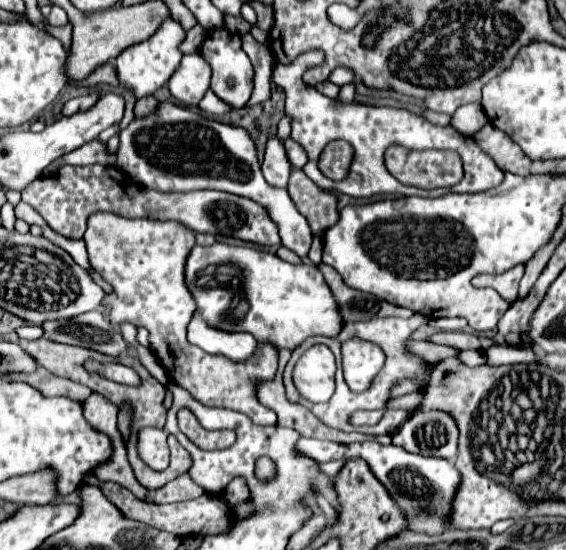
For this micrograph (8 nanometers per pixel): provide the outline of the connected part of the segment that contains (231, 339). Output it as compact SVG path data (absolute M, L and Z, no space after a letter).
M194 313L188 325L188 341L198 345L206 353L226 355L232 361L244 361L252 357L256 349L256 339L248 333L230 333L224 329L210 327L200 313Z

